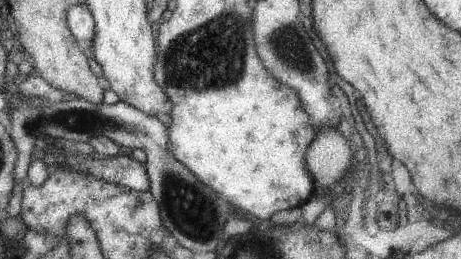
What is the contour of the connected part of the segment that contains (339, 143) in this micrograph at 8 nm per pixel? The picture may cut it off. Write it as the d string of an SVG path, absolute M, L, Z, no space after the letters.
M331 128L315 129L315 138L305 150L305 166L313 178L315 189L327 192L333 181L348 177L351 150L347 142Z

